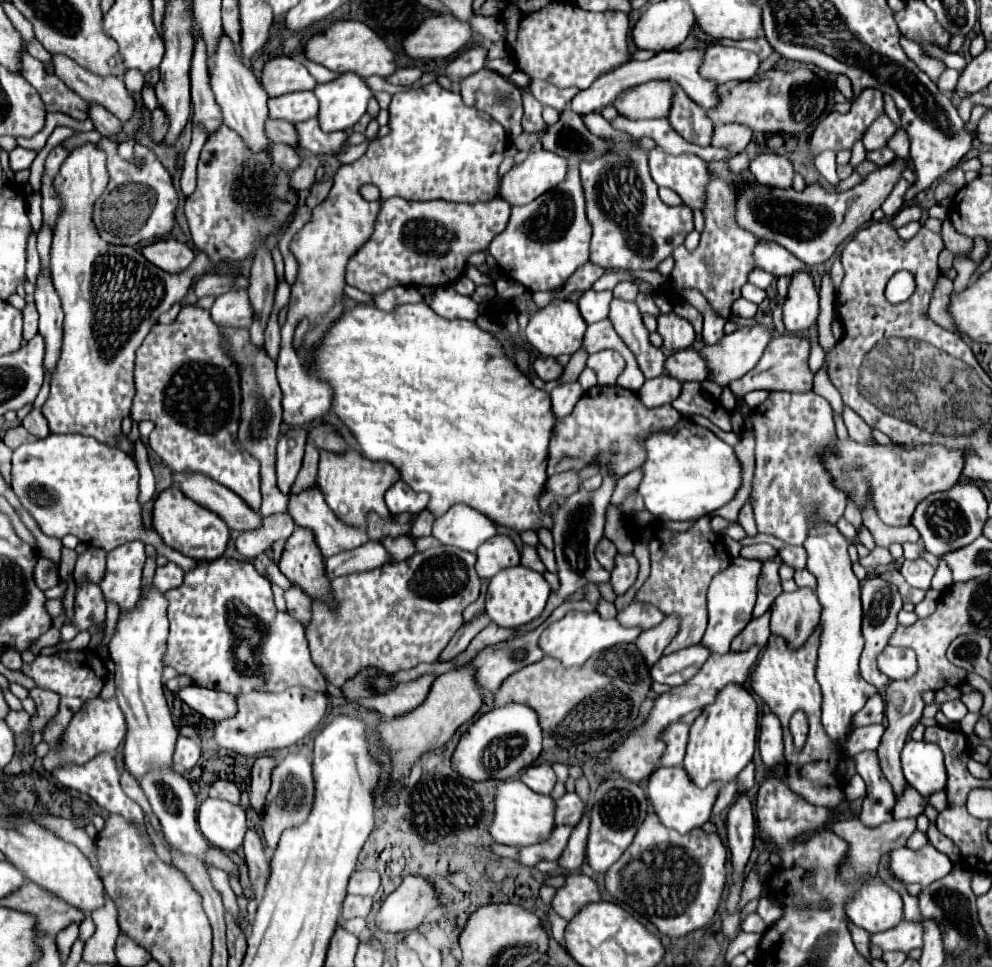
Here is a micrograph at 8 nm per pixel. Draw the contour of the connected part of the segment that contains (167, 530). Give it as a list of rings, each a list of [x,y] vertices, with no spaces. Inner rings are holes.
[[[176,484],[160,492],[160,496],[156,498],[152,508],[152,526],[166,546],[178,550],[184,556],[190,556],[194,560],[206,560],[206,562],[220,558],[230,538],[230,530],[226,522],[220,520],[220,516],[212,514],[210,510],[186,498]]]

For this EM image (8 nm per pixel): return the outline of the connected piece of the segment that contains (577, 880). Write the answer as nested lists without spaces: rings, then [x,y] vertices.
[[[574,872],[574,874],[568,874],[564,886],[556,890],[552,898],[552,908],[558,916],[562,916],[564,920],[570,920],[584,904],[598,902],[598,900],[600,900],[600,892],[596,882],[586,874]]]

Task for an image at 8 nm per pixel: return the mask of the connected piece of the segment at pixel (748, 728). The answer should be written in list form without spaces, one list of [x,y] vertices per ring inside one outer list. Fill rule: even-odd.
[[[728,684],[726,688],[722,688],[716,694],[716,702],[704,706],[702,714],[692,722],[690,738],[688,738],[688,746],[686,746],[686,758],[684,758],[684,768],[686,768],[688,776],[700,788],[708,786],[708,782],[714,782],[714,780],[728,784],[752,760],[752,754],[756,750],[756,734],[758,734],[758,704],[756,704],[752,692],[748,688],[744,688],[742,684]]]

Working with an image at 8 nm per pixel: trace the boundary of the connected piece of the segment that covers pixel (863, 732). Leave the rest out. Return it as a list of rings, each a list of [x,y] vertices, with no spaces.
[[[870,724],[864,728],[858,728],[852,732],[852,736],[848,738],[848,742],[844,744],[844,750],[848,756],[860,752],[860,750],[876,750],[880,744],[880,738],[884,734],[884,726],[882,724]]]

